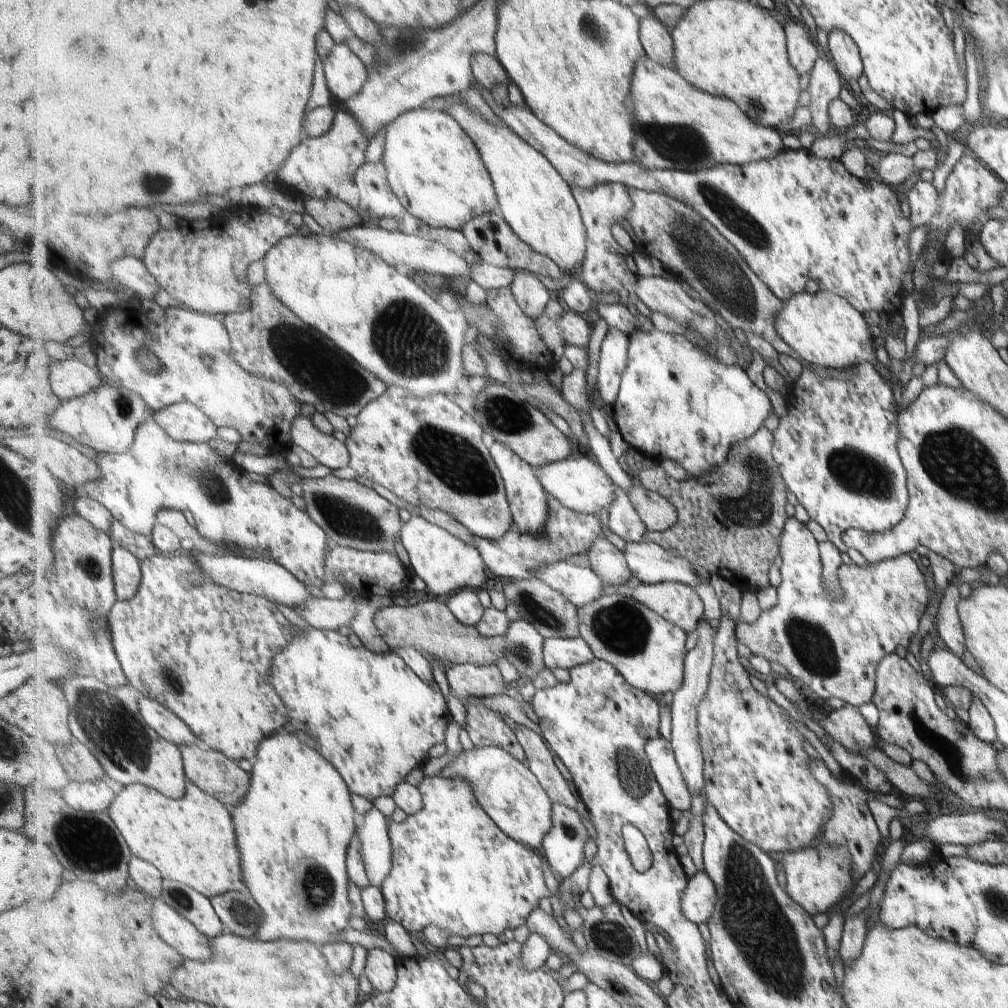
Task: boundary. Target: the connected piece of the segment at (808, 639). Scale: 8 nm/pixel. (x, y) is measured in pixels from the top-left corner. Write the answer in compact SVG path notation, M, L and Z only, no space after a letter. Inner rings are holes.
M790 516L785 522L785 530L783 530L783 536L781 536L781 561L779 562L778 569L781 576L781 583L776 587L776 604L761 612L761 616L757 622L739 623L735 628L735 638L738 642L750 649L750 652L755 655L761 655L766 658L766 662L777 660L779 663L785 666L789 672L790 678L792 678L798 685L802 687L804 691L811 692L814 696L826 698L840 698L849 705L863 706L863 704L869 704L874 702L874 696L876 695L876 680L877 665L881 664L885 655L891 655L893 650L897 646L903 646L907 650L909 644L909 638L917 632L917 624L919 624L919 618L923 614L927 602L929 602L929 596L933 595L934 586L923 584L923 576L917 568L917 564L907 555L900 554L888 559L876 563L869 563L865 566L857 566L851 564L850 566L843 565L840 568L839 576L841 578L842 587L844 588L844 594L841 597L833 597L830 595L822 584L823 579L823 562L821 562L820 542L815 540L815 536L811 534L811 530L807 528L803 522L799 522L797 518Z

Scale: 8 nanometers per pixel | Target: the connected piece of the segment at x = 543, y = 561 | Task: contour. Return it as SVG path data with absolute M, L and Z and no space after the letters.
M548 494L548 525L546 535L532 535L518 532L513 528L500 539L481 539L476 536L477 550L482 554L486 566L499 577L504 576L511 580L537 578L536 569L586 554L597 538L605 538L605 530L597 515L586 515L567 508L555 496Z

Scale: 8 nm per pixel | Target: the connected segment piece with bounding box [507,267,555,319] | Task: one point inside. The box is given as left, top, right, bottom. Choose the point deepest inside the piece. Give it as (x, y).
(531, 294)

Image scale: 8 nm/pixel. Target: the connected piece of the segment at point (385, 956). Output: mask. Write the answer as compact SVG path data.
M373 949L369 951L365 973L377 992L388 993L397 986L398 967L399 956Z

